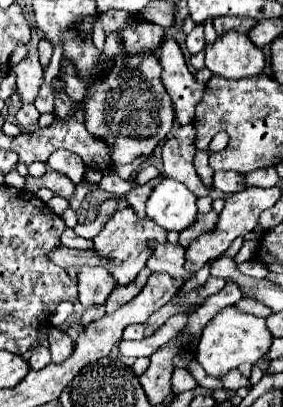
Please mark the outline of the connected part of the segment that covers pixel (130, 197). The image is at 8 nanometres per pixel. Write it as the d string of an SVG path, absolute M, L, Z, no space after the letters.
M159 175L159 177L151 179L151 181L145 183L145 185L137 185L137 187L133 187L133 189L127 193L127 201L129 201L129 205L135 209L135 213L137 213L139 217L145 215L145 203L147 203L147 199L149 199L153 187L155 187L157 183L161 183L161 179L163 179L163 177Z

